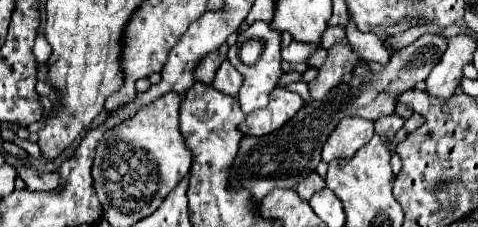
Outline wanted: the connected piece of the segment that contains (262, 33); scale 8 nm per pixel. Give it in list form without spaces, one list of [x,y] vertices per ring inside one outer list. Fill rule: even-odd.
[[[257,21],[257,23],[253,23],[253,25],[249,25],[245,31],[239,33],[237,43],[235,43],[233,47],[229,47],[227,59],[229,59],[231,65],[243,75],[243,85],[241,85],[241,89],[239,89],[239,95],[237,95],[239,103],[241,103],[241,111],[243,111],[243,113],[251,113],[251,111],[255,111],[255,109],[267,107],[267,103],[269,103],[269,93],[275,89],[275,85],[277,85],[277,81],[279,81],[279,77],[281,77],[281,73],[283,73],[283,71],[281,71],[281,35],[275,33],[267,23]],[[247,41],[259,41],[259,43],[263,45],[263,53],[261,53],[259,61],[257,61],[255,65],[251,65],[251,67],[239,61],[239,49],[241,49],[241,45],[247,43]]]

